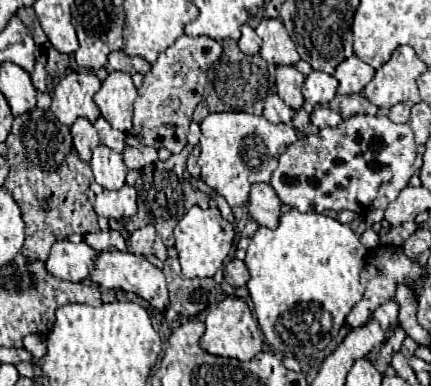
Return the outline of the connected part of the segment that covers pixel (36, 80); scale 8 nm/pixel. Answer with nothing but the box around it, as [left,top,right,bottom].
[30,64,54,94]

